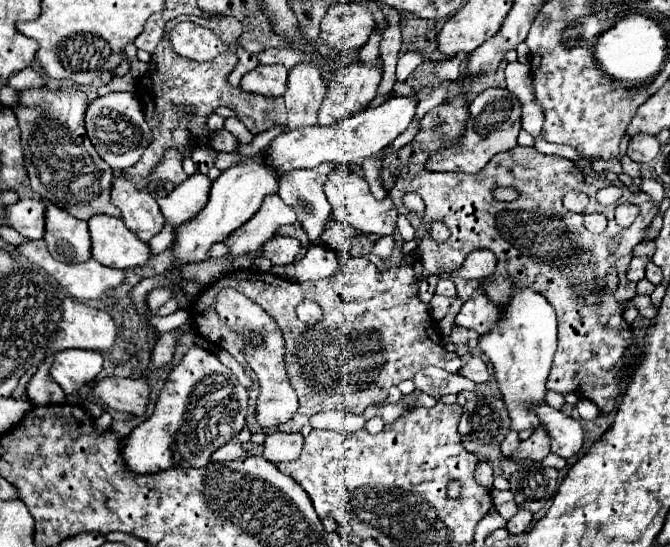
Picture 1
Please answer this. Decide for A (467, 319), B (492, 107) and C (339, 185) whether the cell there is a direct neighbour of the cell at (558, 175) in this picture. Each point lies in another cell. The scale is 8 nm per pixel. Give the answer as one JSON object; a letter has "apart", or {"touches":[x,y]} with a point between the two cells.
{"A":{"touches":[488,296]},"B":{"touches":[458,140]},"C":{"touches":[393,204]}}

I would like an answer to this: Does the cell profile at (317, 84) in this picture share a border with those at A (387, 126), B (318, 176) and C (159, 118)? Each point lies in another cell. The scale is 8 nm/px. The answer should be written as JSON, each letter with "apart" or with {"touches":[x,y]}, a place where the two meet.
{"A":{"touches":[303,126]},"B":"apart","C":{"touches":[286,110]}}

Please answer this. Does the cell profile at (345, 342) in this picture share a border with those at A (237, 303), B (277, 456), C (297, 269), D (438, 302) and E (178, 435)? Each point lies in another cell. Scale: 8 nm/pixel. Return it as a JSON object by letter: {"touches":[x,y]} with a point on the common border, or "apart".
{"A":{"touches":[252,369]},"B":{"touches":[283,431]},"C":{"touches":[304,280]},"D":{"touches":[431,317]},"E":{"touches":[247,406]}}

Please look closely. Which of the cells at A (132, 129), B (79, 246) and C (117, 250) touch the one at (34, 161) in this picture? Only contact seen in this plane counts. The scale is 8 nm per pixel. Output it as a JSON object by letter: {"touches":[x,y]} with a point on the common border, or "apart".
{"A":{"touches":[92,142]},"B":{"touches":[66,211]},"C":{"touches":[106,215]}}

